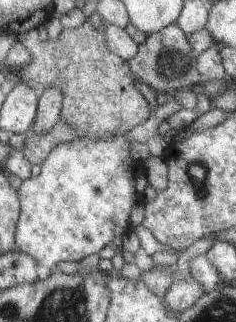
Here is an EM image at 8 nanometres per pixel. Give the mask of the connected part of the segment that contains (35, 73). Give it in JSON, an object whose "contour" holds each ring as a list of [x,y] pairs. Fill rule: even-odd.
{"contour":[[[86,21],[74,30],[63,30],[54,40],[46,38],[42,42],[36,29],[17,36],[32,56],[30,64],[18,68],[20,83],[28,84],[38,94],[56,86],[64,96],[62,122],[80,128],[88,138],[123,135],[131,127],[146,122],[152,114],[150,104],[136,89],[128,63],[106,47],[104,32],[104,26],[96,28]]]}

